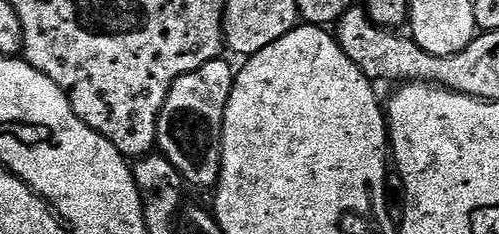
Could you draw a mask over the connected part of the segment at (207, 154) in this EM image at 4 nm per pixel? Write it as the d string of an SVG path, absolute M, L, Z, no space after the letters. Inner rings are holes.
M226 59L209 61L204 67L176 79L168 91L168 99L158 116L157 148L180 171L187 186L199 185L210 191L218 184L222 170L222 124L235 72L235 66L230 66Z

